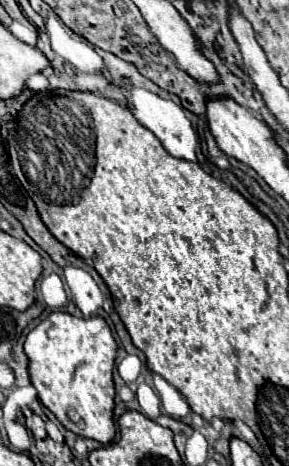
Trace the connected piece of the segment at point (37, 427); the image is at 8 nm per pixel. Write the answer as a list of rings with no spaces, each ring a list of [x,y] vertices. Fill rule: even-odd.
[[[36,414],[26,418],[26,427],[32,432],[37,440],[44,439],[47,436],[45,422]]]

